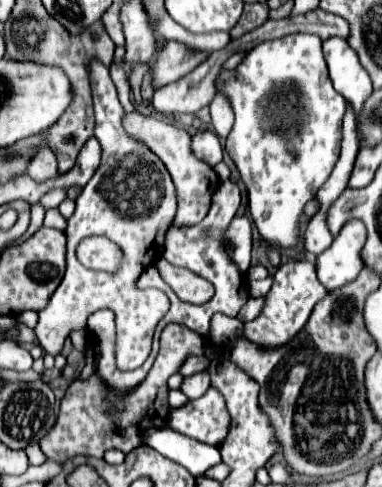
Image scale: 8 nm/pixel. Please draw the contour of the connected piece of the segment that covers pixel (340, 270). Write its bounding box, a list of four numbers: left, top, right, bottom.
[316,220,366,292]

